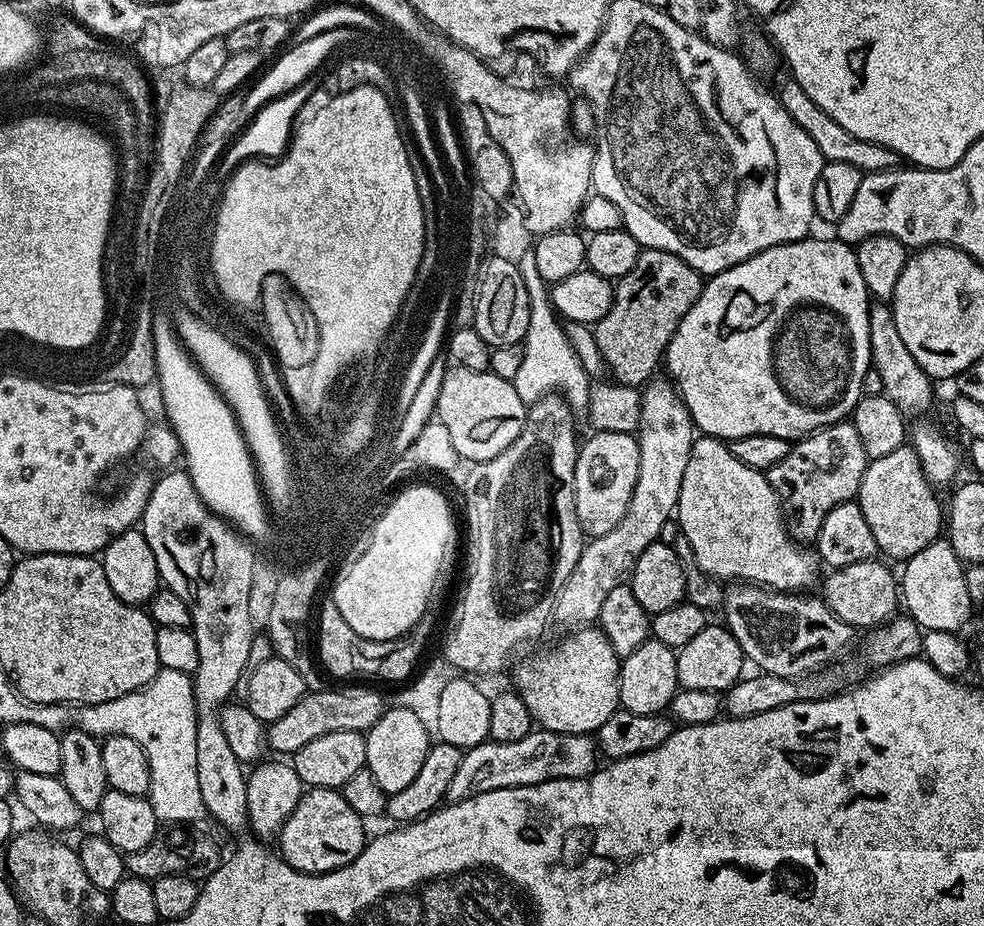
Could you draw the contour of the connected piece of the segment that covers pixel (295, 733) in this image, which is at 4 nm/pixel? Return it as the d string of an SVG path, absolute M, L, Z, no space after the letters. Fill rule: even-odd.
M328 686L324 692L305 691L298 706L293 706L282 714L282 718L271 721L267 725L268 746L276 754L294 754L314 742L314 738L322 738L322 734L334 734L338 730L354 730L367 733L382 718L386 711L386 703L372 688L334 688Z

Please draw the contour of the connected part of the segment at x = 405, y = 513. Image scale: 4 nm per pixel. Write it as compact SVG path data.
M420 482L416 492L402 494L396 499L394 507L378 522L376 532L370 538L368 556L359 563L341 571L336 585L332 588L331 603L338 606L338 614L346 618L350 630L367 640L398 640L415 629L425 619L428 599L432 596L432 587L440 576L440 567L444 564L444 555L456 536L456 524L452 521L452 508L448 500L436 488L428 488Z

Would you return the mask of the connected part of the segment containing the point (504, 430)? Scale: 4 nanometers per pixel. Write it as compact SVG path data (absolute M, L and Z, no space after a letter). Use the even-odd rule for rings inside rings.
M455 366L440 380L440 393L436 396L435 415L450 430L450 438L454 442L454 450L466 462L492 460L518 434L522 434L524 420L528 417L528 408L518 398L518 390L510 380L498 378L491 370L479 372Z

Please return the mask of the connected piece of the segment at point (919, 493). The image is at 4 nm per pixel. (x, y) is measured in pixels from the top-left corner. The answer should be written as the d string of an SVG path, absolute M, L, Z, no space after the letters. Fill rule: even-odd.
M911 446L868 461L868 469L862 474L858 503L862 514L866 514L866 523L874 534L874 542L878 542L880 552L889 561L905 562L941 539L942 508L940 512L940 500L932 492L935 492L933 485L924 477L918 454Z

